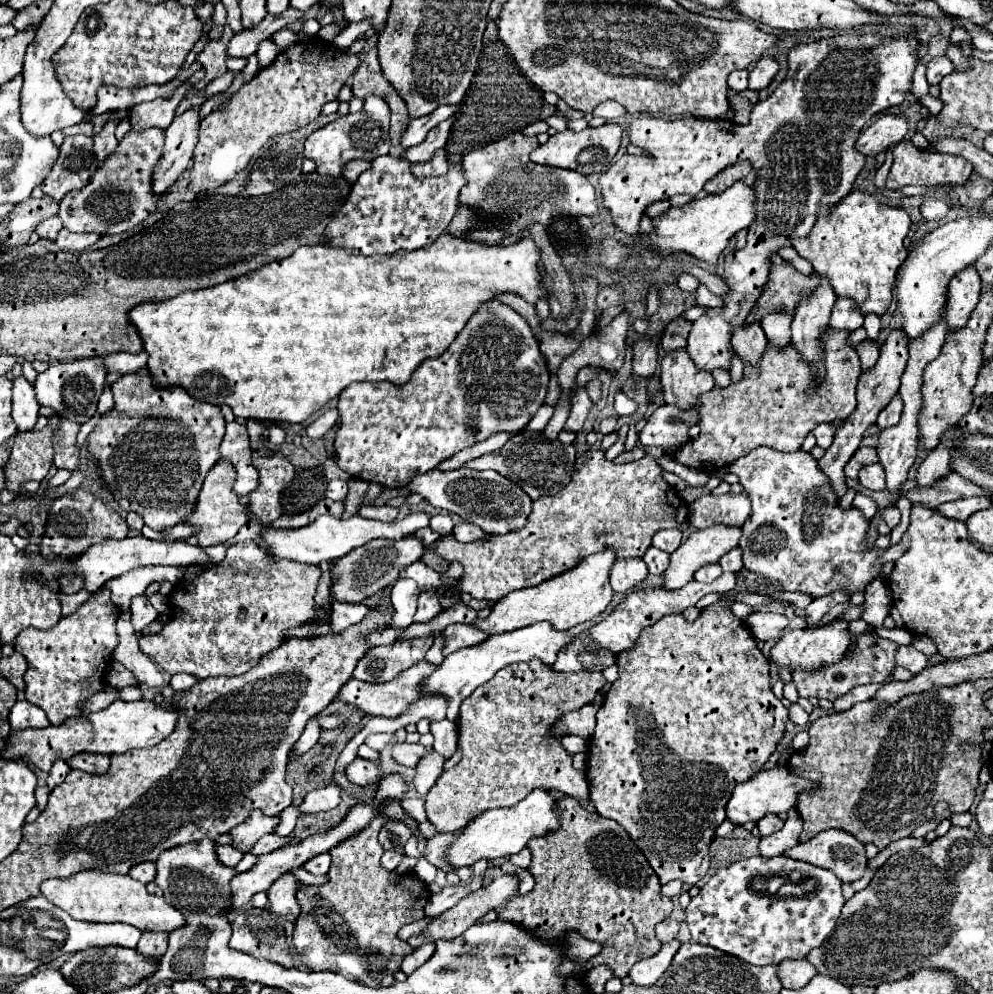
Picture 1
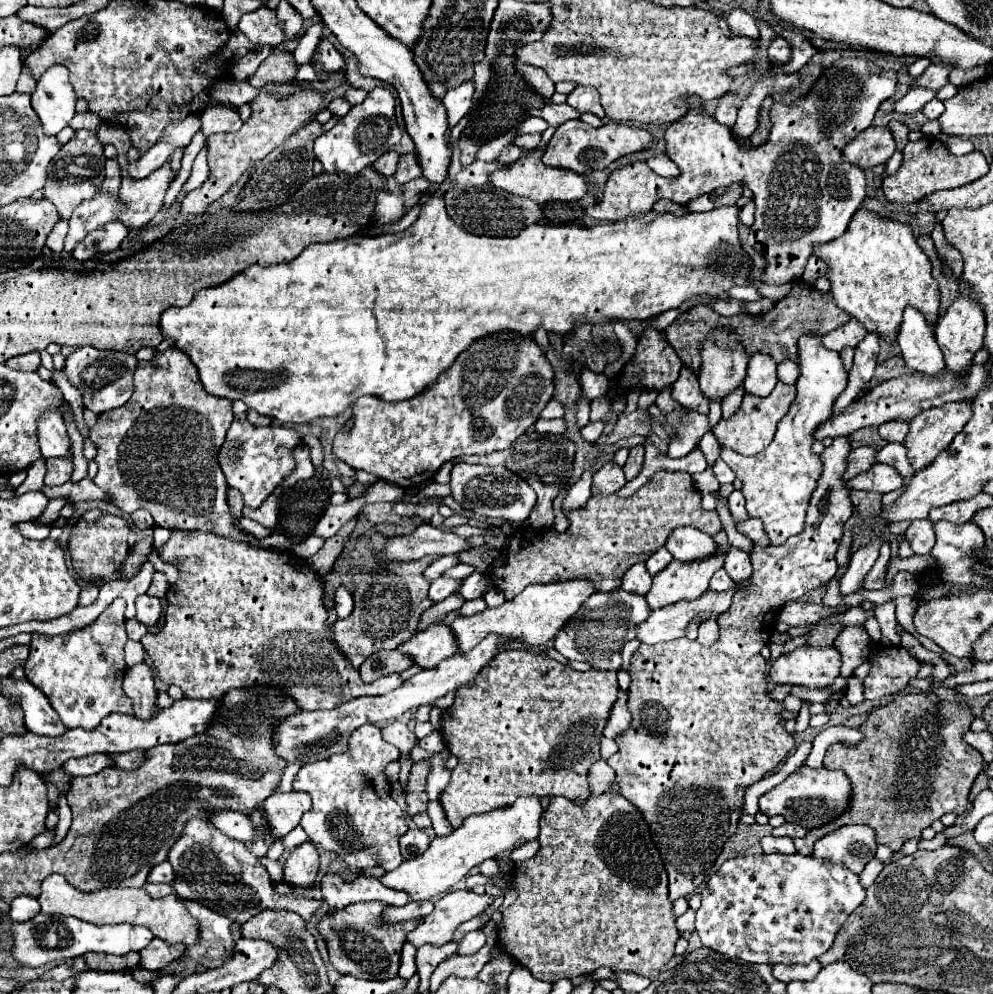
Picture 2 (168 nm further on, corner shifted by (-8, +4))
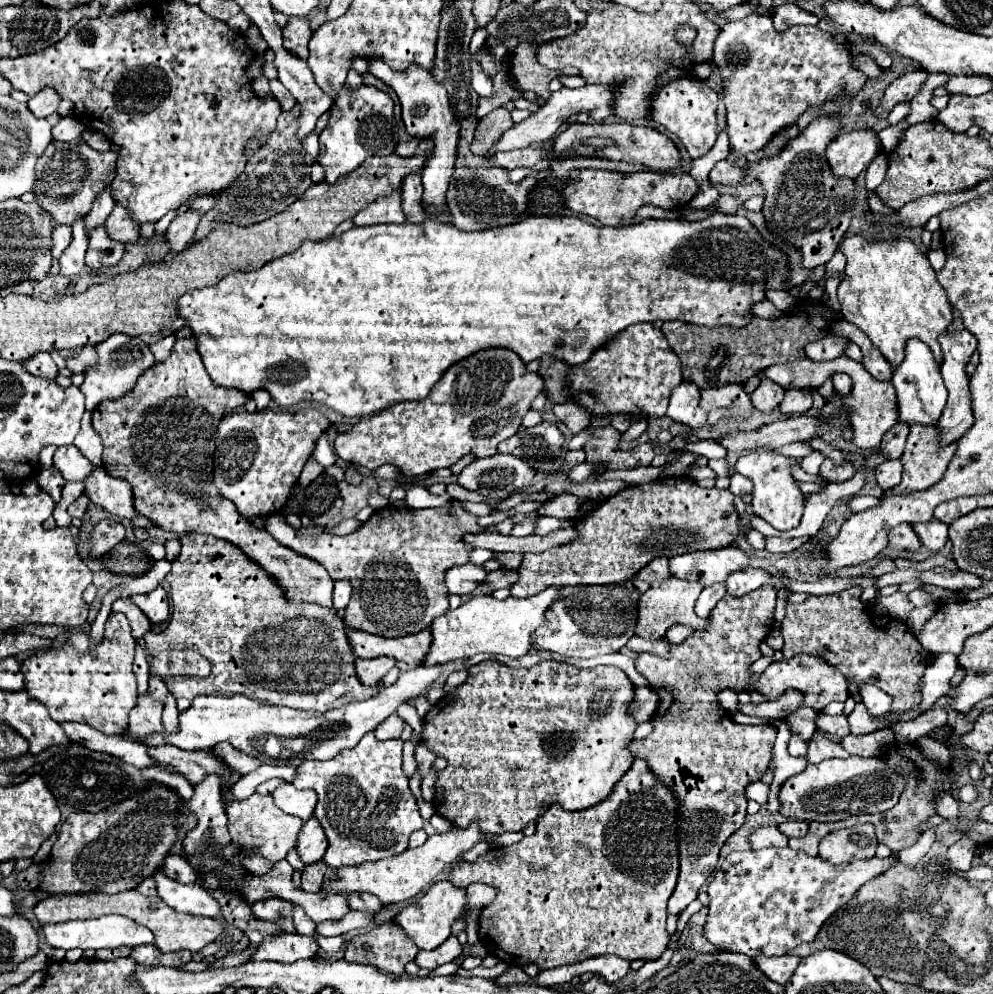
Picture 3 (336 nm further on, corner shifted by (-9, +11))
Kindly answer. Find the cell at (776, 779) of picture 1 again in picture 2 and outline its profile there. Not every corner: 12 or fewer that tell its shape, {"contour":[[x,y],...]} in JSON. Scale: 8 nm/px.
{"contour":[[803,765],[759,799],[767,817],[815,829],[847,811],[843,771]]}

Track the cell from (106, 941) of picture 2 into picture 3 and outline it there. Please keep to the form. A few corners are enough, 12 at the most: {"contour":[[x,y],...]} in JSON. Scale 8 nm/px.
{"contour":[[124,916],[40,924],[52,948],[152,944]]}

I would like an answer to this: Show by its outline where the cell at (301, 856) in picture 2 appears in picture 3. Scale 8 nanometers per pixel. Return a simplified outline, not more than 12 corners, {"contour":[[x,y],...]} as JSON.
{"contour":[[304,822],[296,852],[306,866],[320,862],[326,842],[324,830]]}

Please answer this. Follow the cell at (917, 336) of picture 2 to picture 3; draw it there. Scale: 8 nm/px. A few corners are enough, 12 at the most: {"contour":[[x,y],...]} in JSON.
{"contour":[[906,342],[892,374],[898,420],[936,424],[946,386],[928,344]]}

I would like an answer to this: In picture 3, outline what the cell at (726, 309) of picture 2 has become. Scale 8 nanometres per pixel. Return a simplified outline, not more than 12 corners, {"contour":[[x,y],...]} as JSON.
{"contour":[[768,300],[752,304],[752,314],[760,318],[776,318],[780,310]]}

